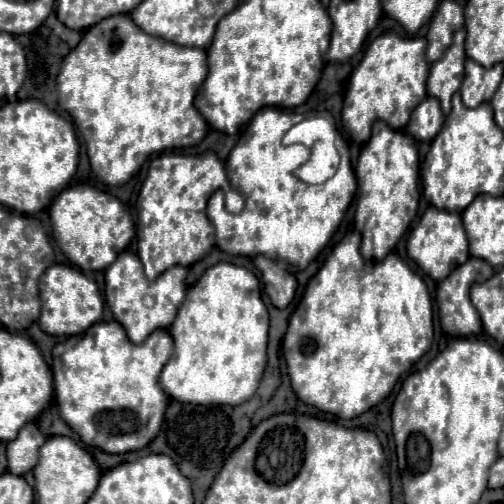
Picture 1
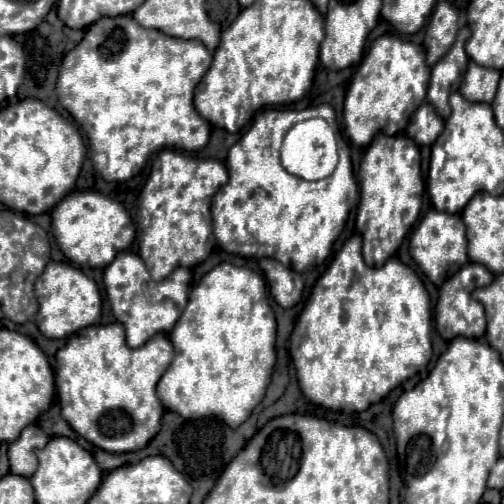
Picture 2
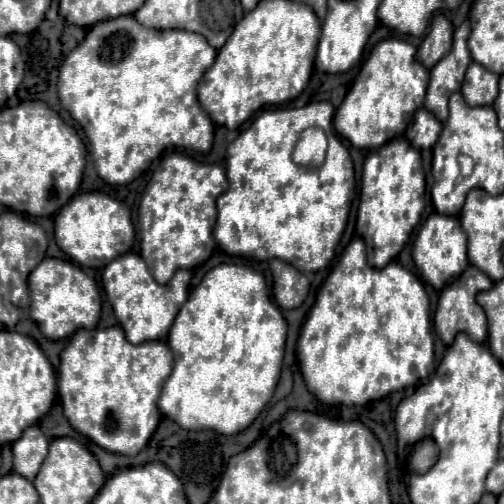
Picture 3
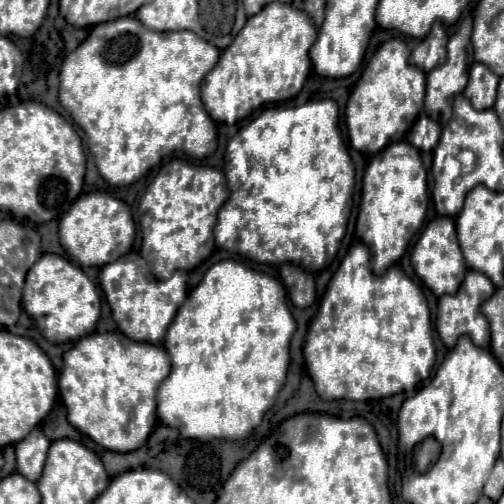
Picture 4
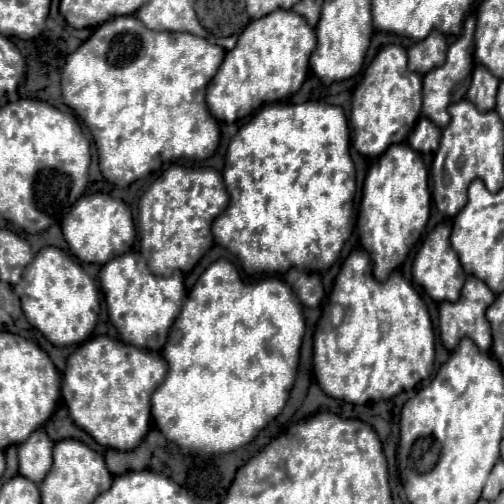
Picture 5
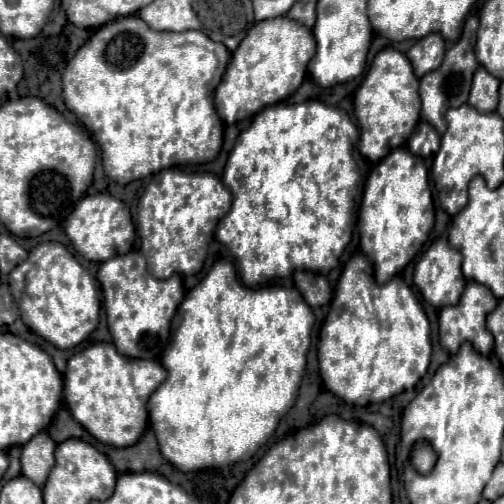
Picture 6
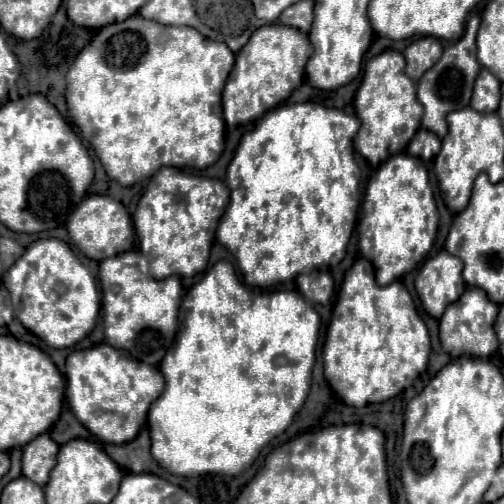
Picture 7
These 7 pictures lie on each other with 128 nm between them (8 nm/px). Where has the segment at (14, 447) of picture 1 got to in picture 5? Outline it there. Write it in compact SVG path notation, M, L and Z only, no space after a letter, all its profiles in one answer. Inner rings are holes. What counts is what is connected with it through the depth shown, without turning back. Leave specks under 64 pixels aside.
M44 430L32 432L32 436L18 446L20 474L30 478L34 484L42 484L52 466L52 446L54 442Z

